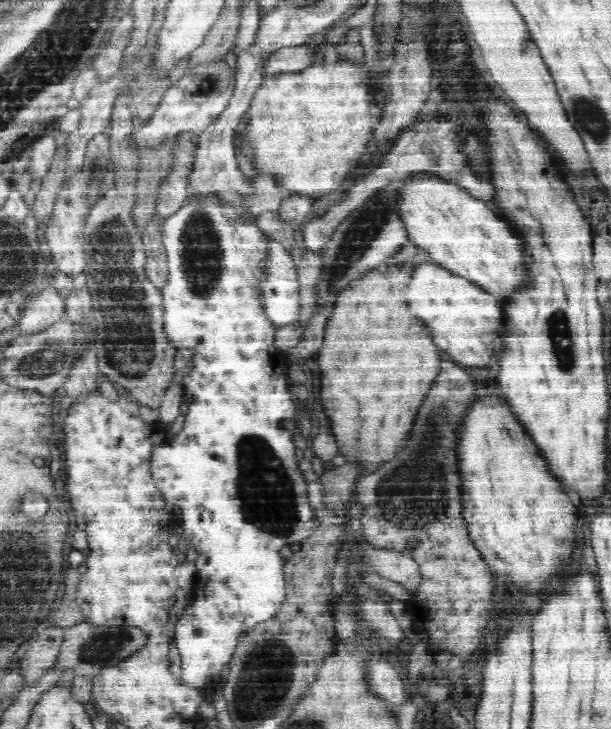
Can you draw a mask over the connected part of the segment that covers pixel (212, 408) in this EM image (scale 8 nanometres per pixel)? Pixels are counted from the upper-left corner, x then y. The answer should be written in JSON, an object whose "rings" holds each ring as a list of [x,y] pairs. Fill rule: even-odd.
{"rings":[[[218,198],[189,200],[176,214],[169,216],[162,227],[162,240],[166,247],[169,266],[169,283],[161,289],[165,298],[165,329],[166,334],[179,349],[180,346],[200,346],[187,364],[192,366],[191,371],[183,378],[185,395],[183,401],[188,404],[189,410],[185,416],[185,424],[176,436],[170,435],[166,443],[154,446],[151,457],[151,476],[163,499],[181,508],[182,519],[180,525],[184,527],[184,536],[191,547],[195,547],[197,558],[196,577],[202,583],[202,592],[196,590],[196,602],[186,607],[179,616],[175,625],[175,644],[181,654],[180,682],[195,690],[209,686],[216,681],[218,675],[222,675],[228,669],[232,660],[237,638],[252,626],[256,626],[262,620],[270,619],[282,606],[286,594],[285,564],[280,548],[292,545],[295,542],[305,541],[312,536],[320,526],[320,520],[314,516],[314,509],[308,501],[309,480],[300,470],[300,464],[296,460],[296,449],[292,441],[292,432],[285,428],[285,422],[292,420],[297,415],[295,410],[295,395],[290,393],[290,382],[284,372],[285,361],[283,354],[278,353],[275,346],[274,334],[276,327],[266,319],[262,313],[258,297],[252,293],[250,282],[254,282],[260,276],[260,258],[262,250],[266,248],[266,239],[256,225],[252,224],[255,219],[249,217],[245,210],[227,207],[218,201]]]}

